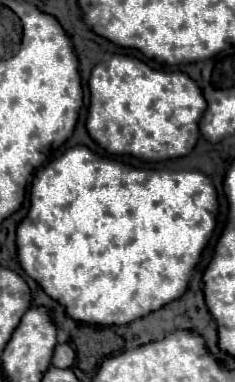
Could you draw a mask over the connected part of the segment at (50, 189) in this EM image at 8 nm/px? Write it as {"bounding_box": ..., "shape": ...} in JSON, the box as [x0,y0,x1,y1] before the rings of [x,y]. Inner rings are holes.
{"bounding_box":[16,147,218,325],"shape":[[[72,147],[62,157],[52,159],[48,165],[36,171],[32,179],[32,195],[30,195],[30,211],[26,219],[18,225],[16,245],[18,259],[24,271],[38,281],[38,285],[58,303],[66,305],[66,311],[72,319],[92,323],[92,325],[126,325],[134,319],[140,319],[166,303],[184,295],[188,281],[202,259],[202,251],[208,245],[214,229],[216,229],[216,213],[218,213],[218,193],[208,175],[200,171],[160,171],[160,169],[140,169],[128,163],[120,163],[106,155],[100,155],[88,147]]]}

